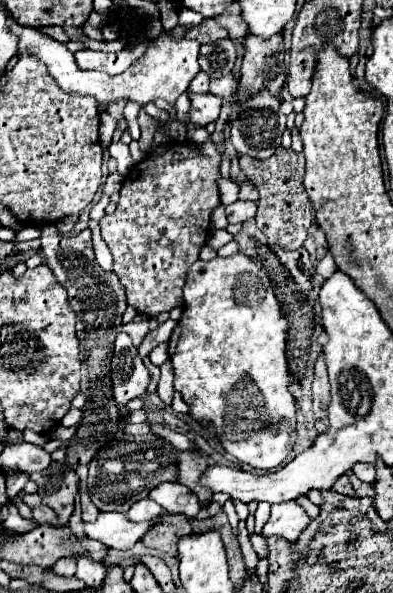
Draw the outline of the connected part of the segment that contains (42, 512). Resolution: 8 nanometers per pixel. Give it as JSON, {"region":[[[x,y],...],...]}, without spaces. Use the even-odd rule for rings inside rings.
{"region":[[[40,505],[40,507],[34,507],[32,509],[32,515],[34,515],[34,521],[36,523],[48,523],[56,529],[62,529],[64,525],[56,525],[56,513],[52,513],[52,509],[48,509],[48,505]]]}

